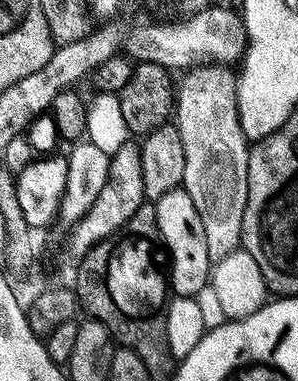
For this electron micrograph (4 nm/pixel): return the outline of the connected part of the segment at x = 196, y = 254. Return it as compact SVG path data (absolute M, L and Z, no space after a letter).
M184 188L164 192L153 203L158 225L158 237L166 246L170 260L170 277L168 285L177 297L197 298L200 288L210 285L212 259L208 256L208 239L204 237L204 224L200 220L200 212L196 212L196 204L192 204L192 196Z

